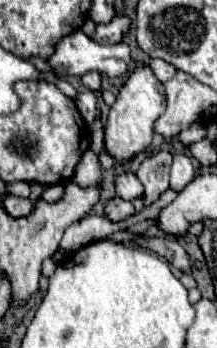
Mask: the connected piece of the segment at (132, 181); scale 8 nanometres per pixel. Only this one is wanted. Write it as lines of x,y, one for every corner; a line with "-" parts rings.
122,174
116,178
116,194
124,200
134,200
144,194
144,186
134,174

